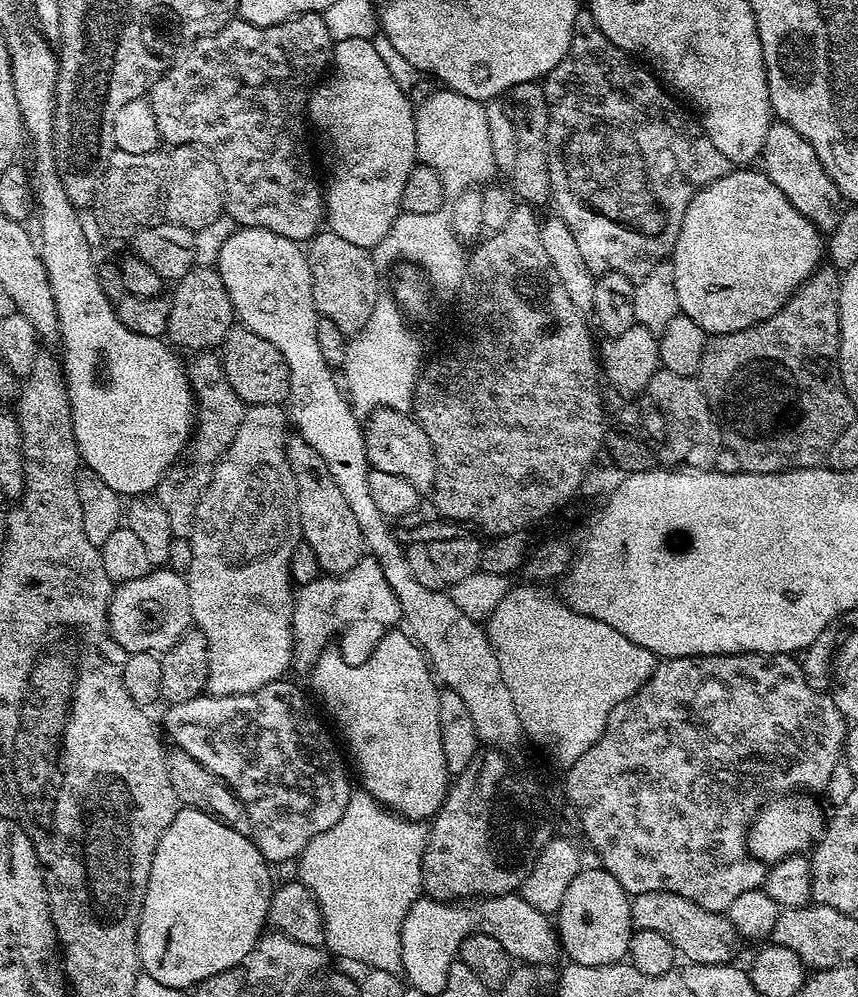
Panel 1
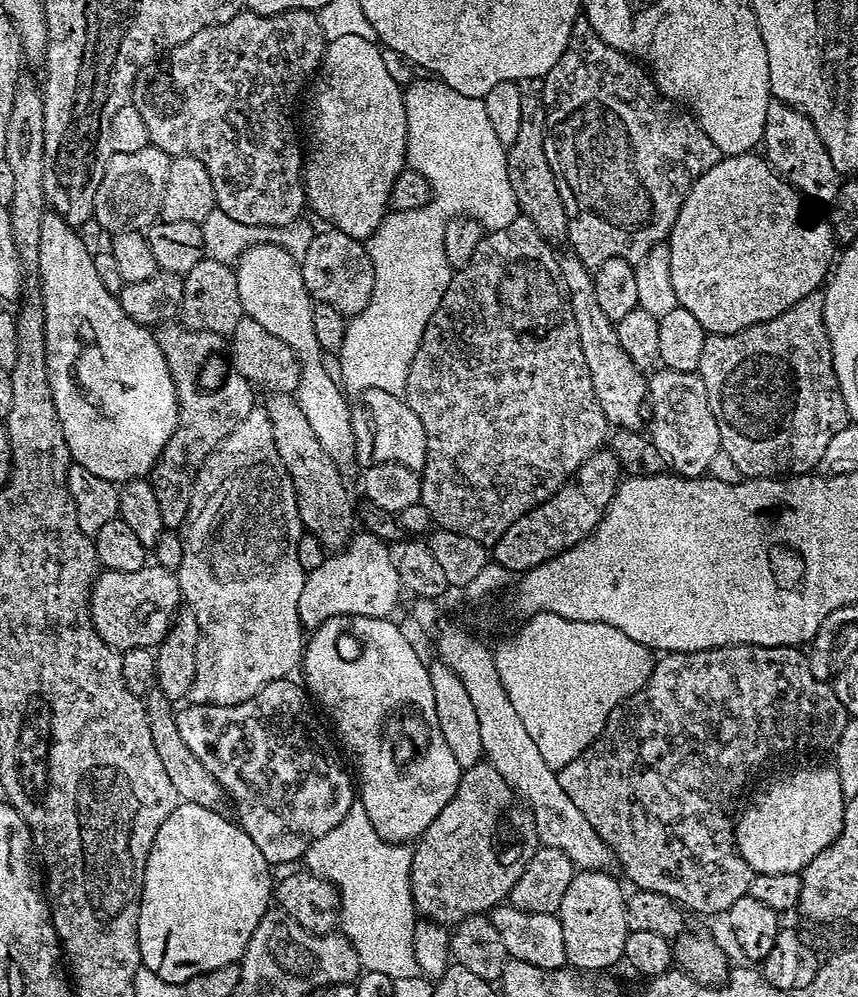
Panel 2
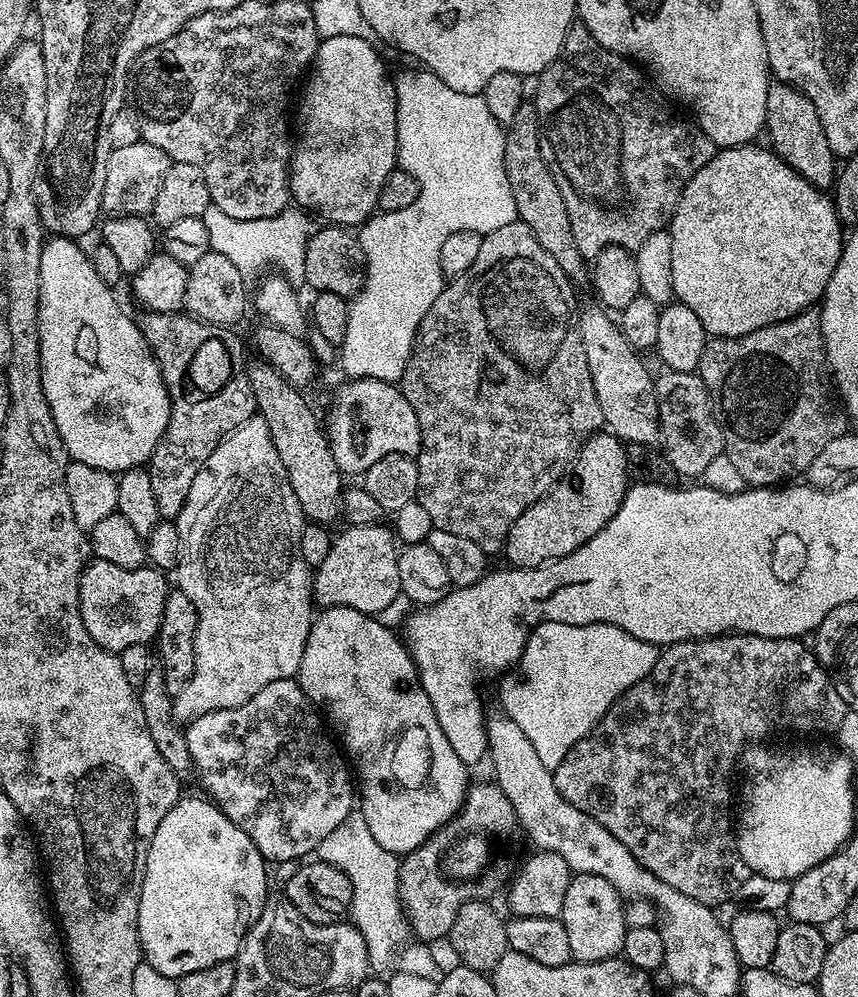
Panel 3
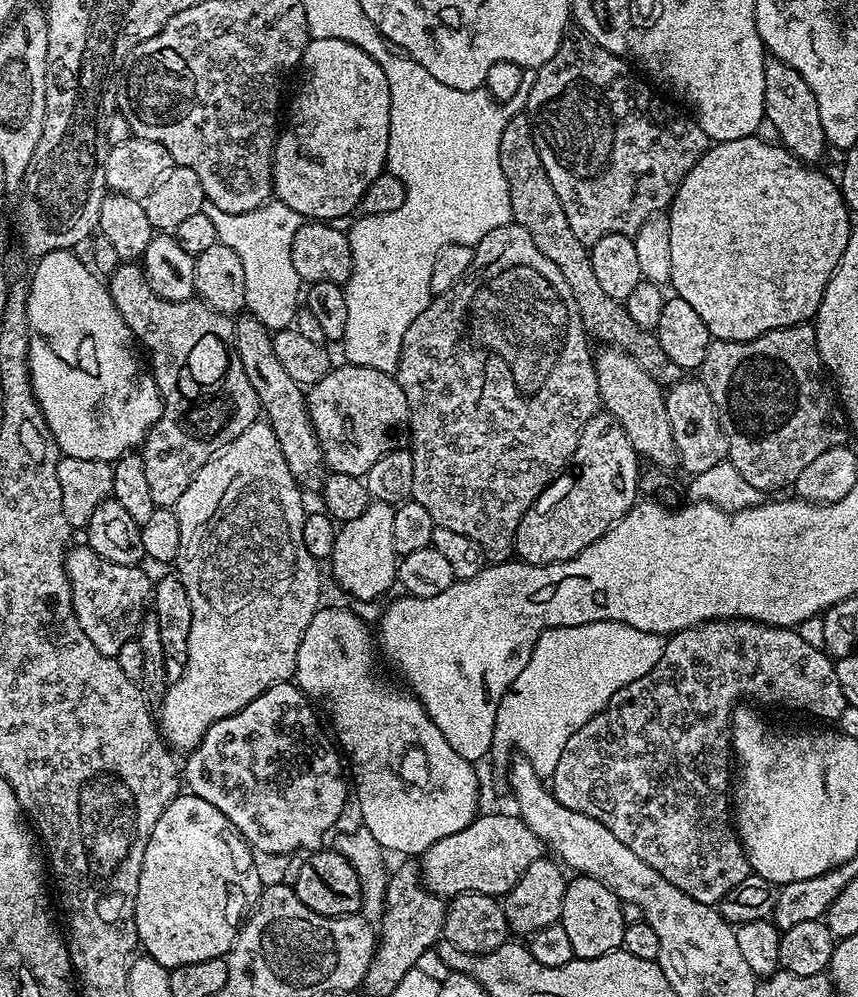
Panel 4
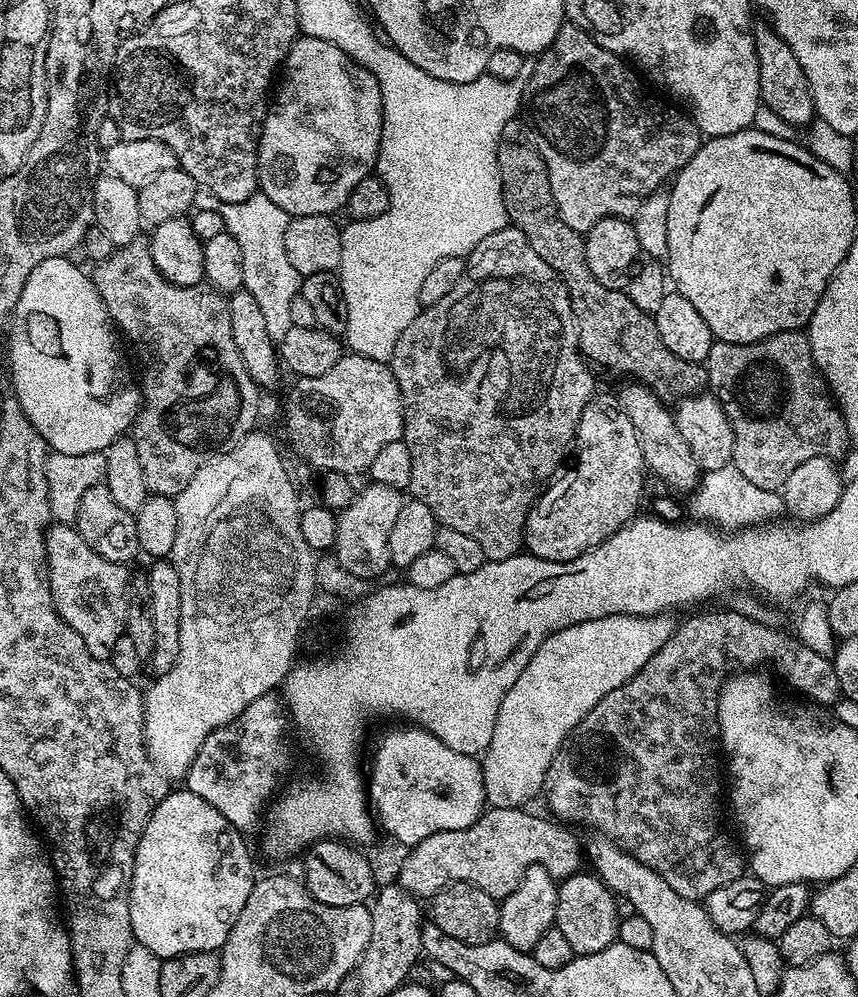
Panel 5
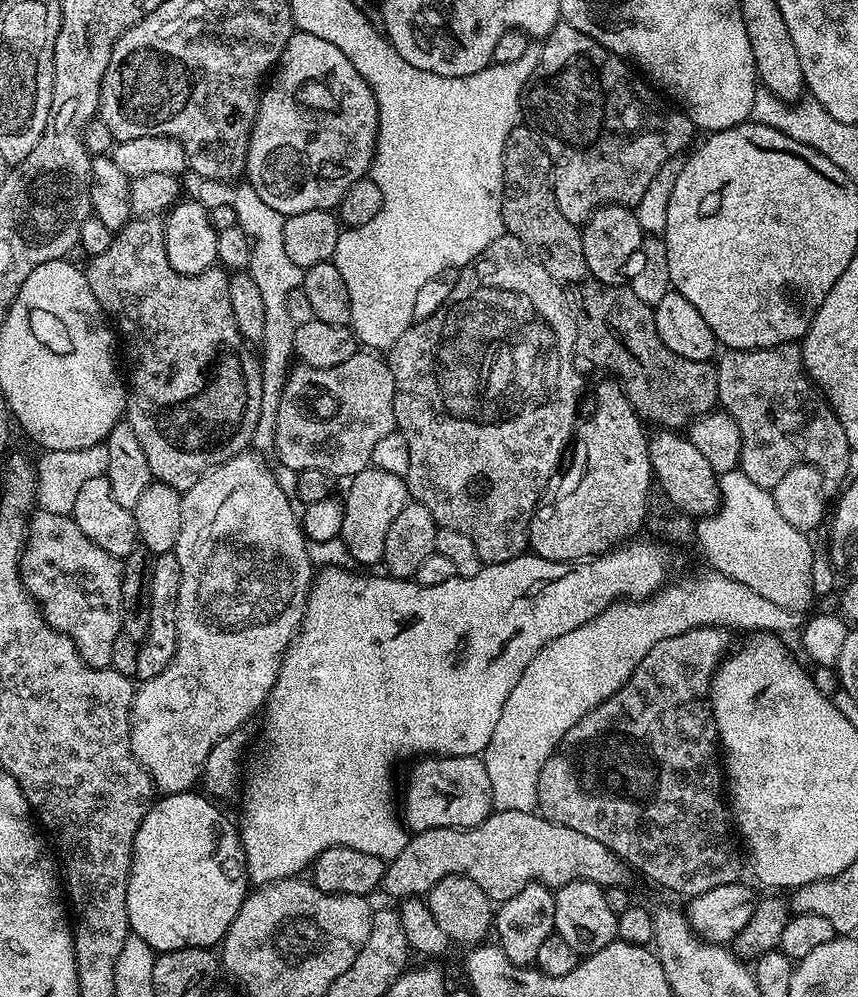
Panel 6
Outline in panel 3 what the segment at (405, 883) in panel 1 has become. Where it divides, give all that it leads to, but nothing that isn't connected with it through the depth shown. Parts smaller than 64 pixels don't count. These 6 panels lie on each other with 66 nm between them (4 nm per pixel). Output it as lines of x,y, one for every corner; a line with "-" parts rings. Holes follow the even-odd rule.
359,810
352,811
342,826
337,826
332,833
326,834
326,838
322,838
315,855
330,866
342,870
342,874
350,878
350,920
366,942
369,969
376,974
405,972
439,981
442,967
432,957
428,949
431,947
427,943
410,939
410,929
400,906
401,857
374,842
374,834
370,834
370,826
366,826
364,815

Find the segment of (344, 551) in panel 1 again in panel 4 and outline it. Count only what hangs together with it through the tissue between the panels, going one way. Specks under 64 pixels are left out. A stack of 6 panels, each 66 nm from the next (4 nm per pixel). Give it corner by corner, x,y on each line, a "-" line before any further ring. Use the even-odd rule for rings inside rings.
237,315
232,329
238,358
242,358
242,370
246,370
246,378
250,378
254,394
258,394
261,413
274,430
274,438
278,438
278,446
282,450
282,458
286,458
286,466
290,466
290,474
294,474
296,483
305,489
315,489
326,475
326,465
308,413
305,389
298,382
294,382
290,374
286,374
278,354
274,354
273,333
268,331
259,315

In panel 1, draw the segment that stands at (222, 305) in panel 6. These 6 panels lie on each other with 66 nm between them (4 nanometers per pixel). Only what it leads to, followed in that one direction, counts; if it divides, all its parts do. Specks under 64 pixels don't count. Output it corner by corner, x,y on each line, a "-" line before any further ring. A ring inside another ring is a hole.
197,351
191,358
193,360
189,359
186,367
194,397
194,431
183,457
166,470
154,490
156,500
162,502
162,510
166,510
166,519
170,521
170,530
176,538
191,537
198,502
208,489
212,471
220,457
234,442
234,434
246,411
244,399
236,393
234,386
230,386
223,359
215,351

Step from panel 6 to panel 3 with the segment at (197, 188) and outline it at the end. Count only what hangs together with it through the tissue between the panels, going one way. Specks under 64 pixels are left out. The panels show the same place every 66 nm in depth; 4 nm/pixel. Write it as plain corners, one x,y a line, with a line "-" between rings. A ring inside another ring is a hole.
211,206
203,215
211,251
230,258
234,266
238,266
245,274
256,272
260,267
268,268
271,264
276,264
275,271
294,286
305,283
306,246
314,231
311,219
313,220
313,217
307,211
296,206
285,208
282,214
274,218
261,220
230,218
230,214
222,214
222,210

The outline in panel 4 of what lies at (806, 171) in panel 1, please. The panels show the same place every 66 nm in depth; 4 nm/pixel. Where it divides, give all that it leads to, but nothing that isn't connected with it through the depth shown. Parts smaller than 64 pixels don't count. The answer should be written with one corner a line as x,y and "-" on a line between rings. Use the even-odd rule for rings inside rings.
775,58
764,61
766,74
766,94
764,95
764,119
774,126
779,143
794,153
805,164
815,165
816,160
824,156
826,141
822,130
822,118
818,118
818,102
814,98
814,90
806,86
802,74
786,62

